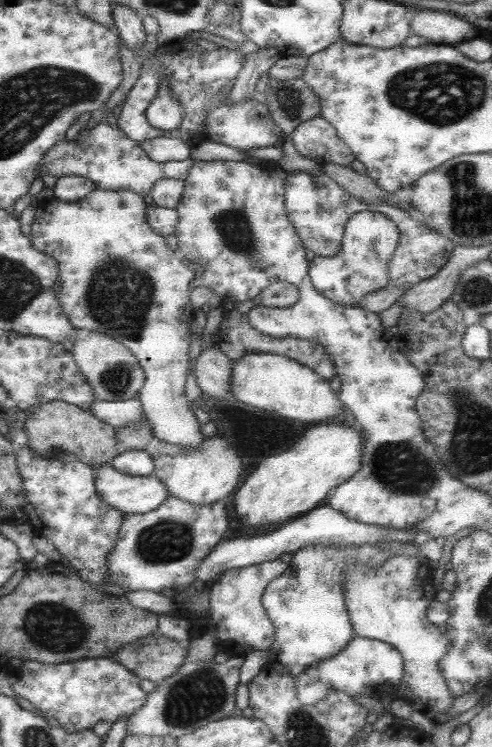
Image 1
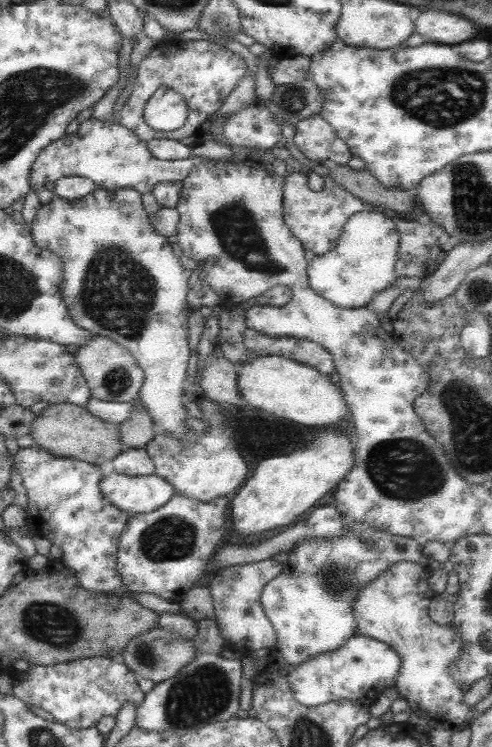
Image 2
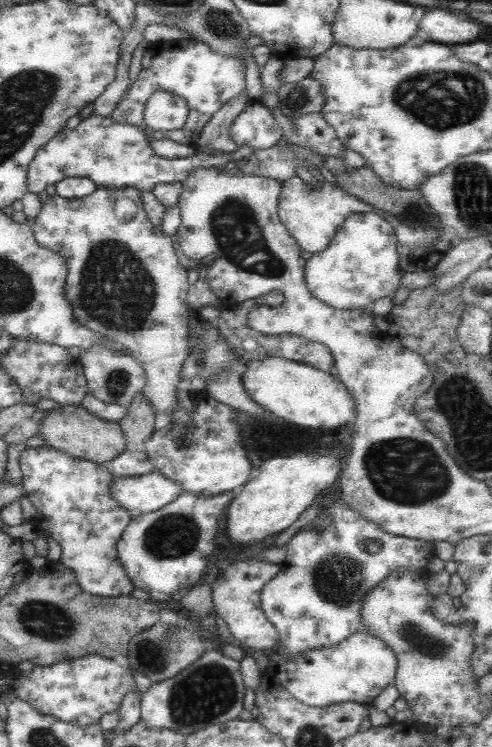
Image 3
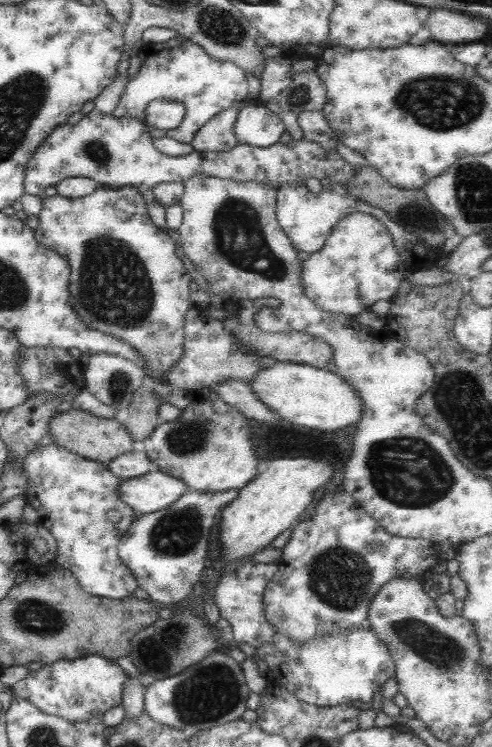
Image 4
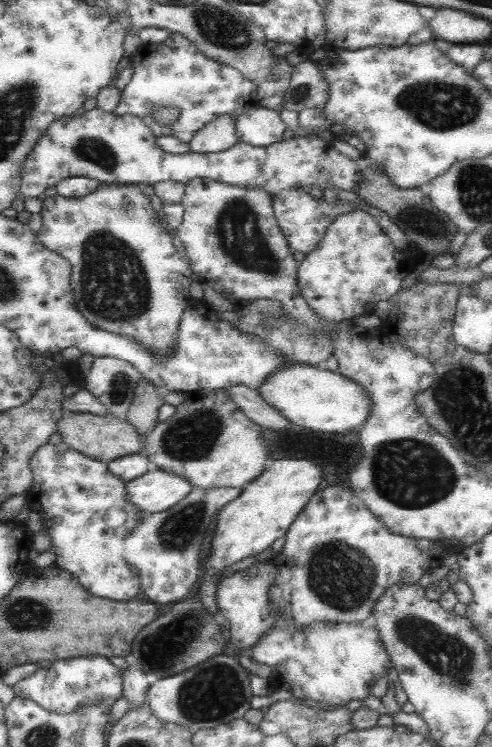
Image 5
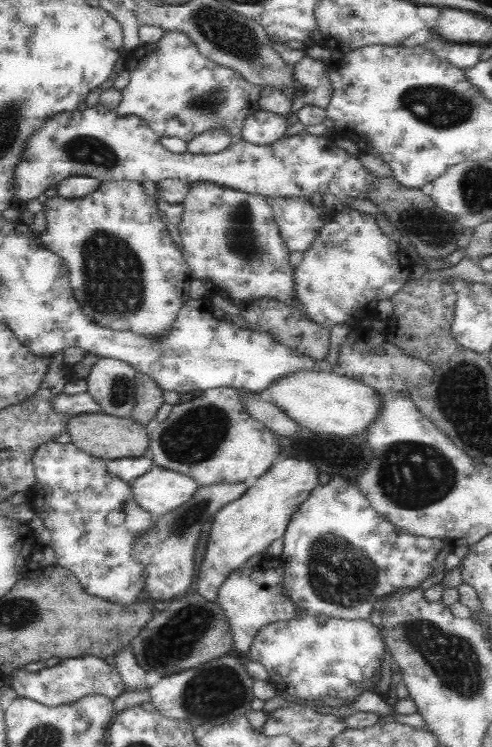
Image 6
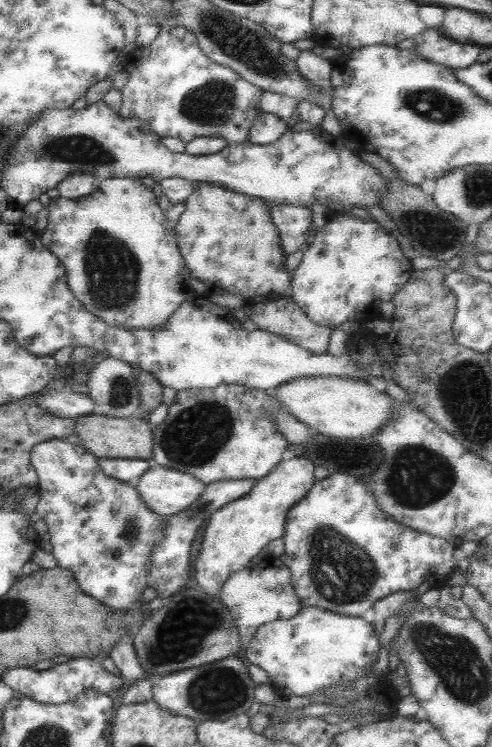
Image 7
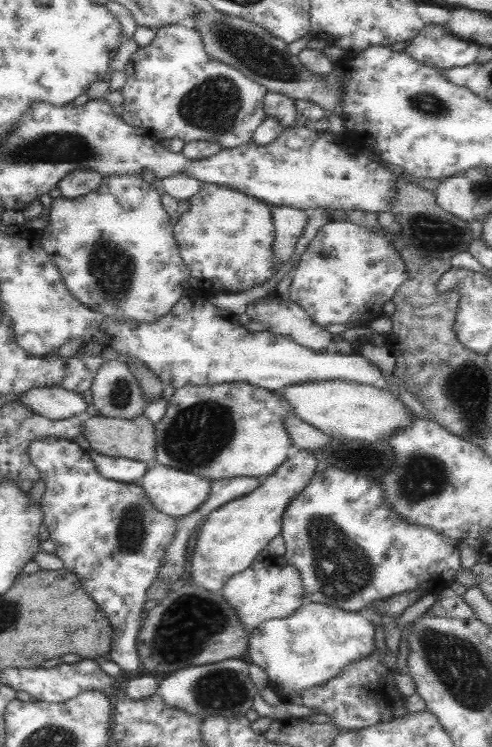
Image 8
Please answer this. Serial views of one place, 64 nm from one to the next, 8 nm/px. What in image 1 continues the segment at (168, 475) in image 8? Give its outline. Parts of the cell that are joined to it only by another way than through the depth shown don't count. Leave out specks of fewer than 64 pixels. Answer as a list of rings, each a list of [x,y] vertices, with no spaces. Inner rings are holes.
[[[109,465],[95,467],[95,491],[99,499],[123,514],[143,514],[169,497],[167,487],[153,474],[129,476]]]

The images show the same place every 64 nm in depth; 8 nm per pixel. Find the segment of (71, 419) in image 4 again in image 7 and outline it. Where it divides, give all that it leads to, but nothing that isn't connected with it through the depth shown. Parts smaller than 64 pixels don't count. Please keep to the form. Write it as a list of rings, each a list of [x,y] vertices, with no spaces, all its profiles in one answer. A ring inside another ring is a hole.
[[[87,414],[75,418],[73,433],[81,440],[81,447],[95,458],[150,460],[153,439],[151,427],[145,419],[137,417],[115,418]]]

